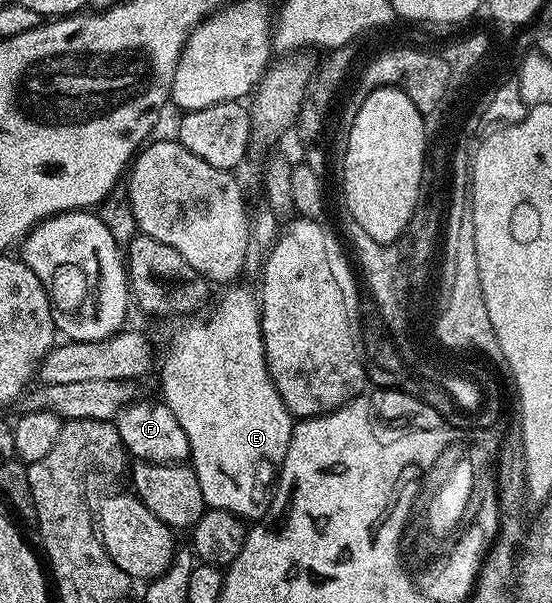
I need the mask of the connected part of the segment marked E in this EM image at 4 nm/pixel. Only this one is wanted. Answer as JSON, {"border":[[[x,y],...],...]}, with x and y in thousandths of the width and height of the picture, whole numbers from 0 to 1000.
{"border":[[[435,469],[408,479],[413,481],[379,516],[377,532],[355,522],[328,531],[328,539],[313,549],[304,580],[286,599],[288,657],[293,670],[315,682],[315,695],[322,695],[330,715],[337,715],[337,728],[344,731],[344,769],[359,788],[359,808],[366,808],[371,839],[400,844],[437,861],[469,861],[486,847],[489,813],[525,741],[533,693],[518,668],[511,668],[511,655],[504,655],[486,620],[471,547],[471,507],[458,481],[455,486],[440,479]]]}

